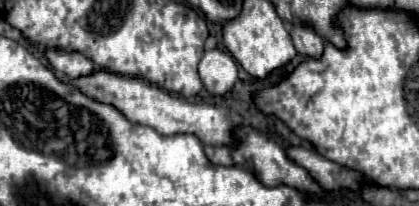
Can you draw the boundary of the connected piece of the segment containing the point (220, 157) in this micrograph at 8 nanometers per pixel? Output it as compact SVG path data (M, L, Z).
M204 146L204 152L206 156L210 158L210 162L214 164L222 164L222 166L228 166L232 164L232 158L230 158L230 150L226 146Z

